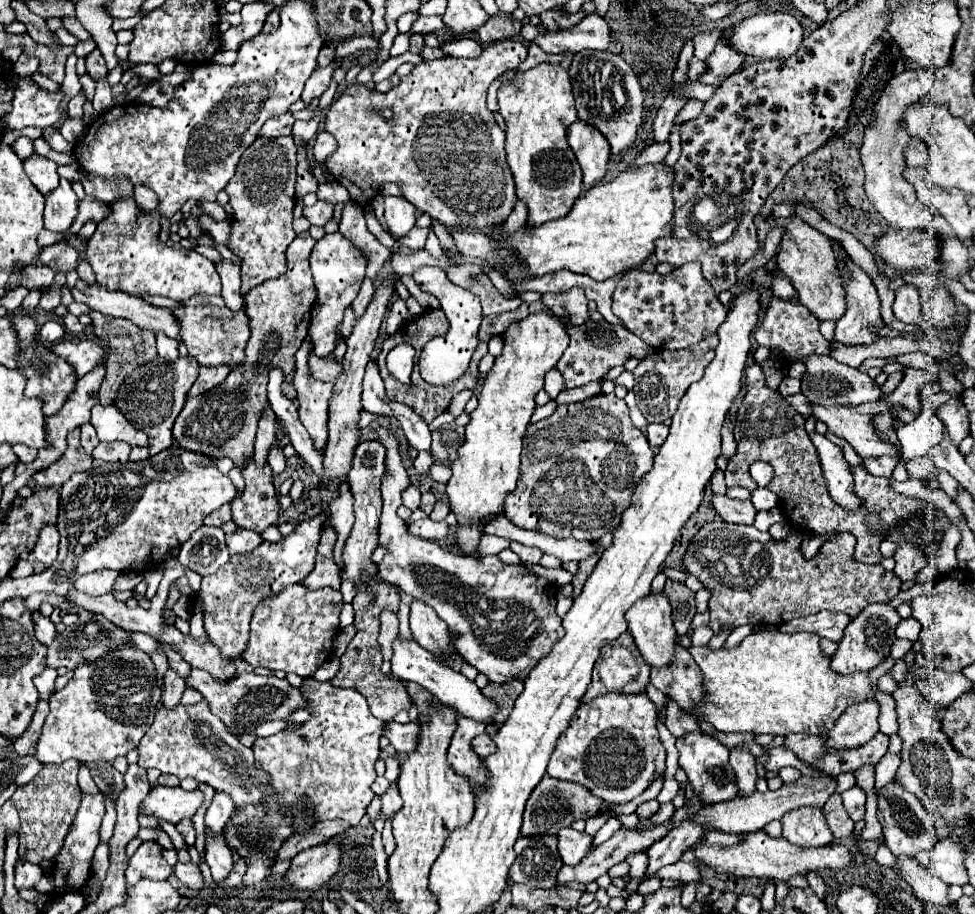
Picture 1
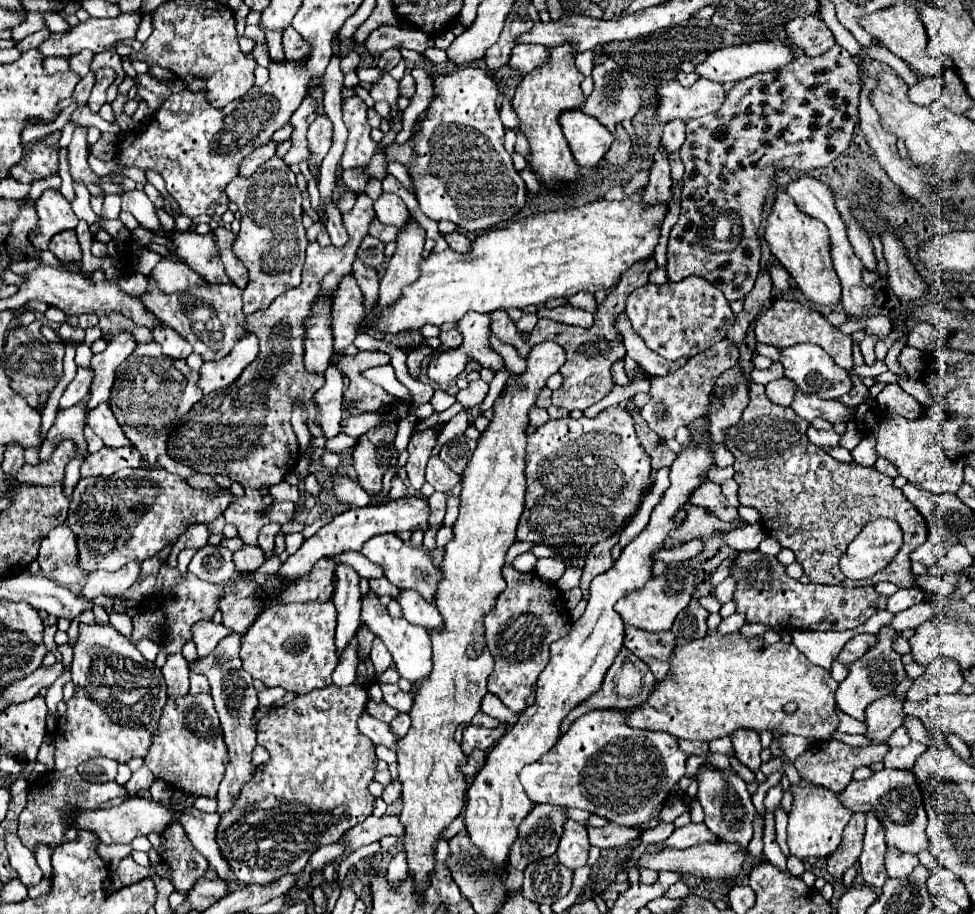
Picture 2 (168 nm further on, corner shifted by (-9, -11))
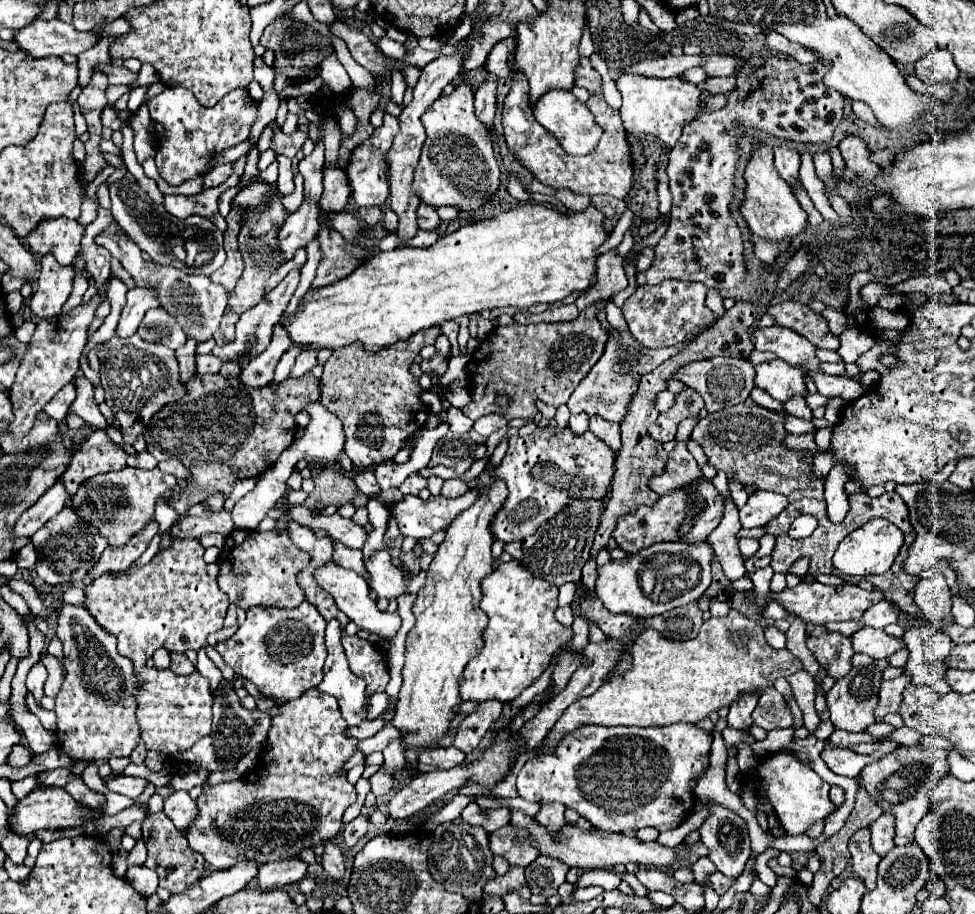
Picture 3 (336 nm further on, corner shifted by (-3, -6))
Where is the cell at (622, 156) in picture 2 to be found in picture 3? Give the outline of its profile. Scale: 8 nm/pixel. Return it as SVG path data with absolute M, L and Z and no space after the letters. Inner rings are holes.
M514 74L512 90L506 96L504 110L502 110L506 144L520 158L520 162L528 170L532 170L542 184L548 184L552 188L570 188L572 192L580 192L580 194L610 194L614 198L624 198L632 188L632 158L626 146L626 130L622 126L618 110L610 108L606 100L600 96L588 98L586 106L592 110L604 134L600 138L600 144L588 156L576 158L566 154L562 146L552 136L548 136L548 130L536 122L532 108L526 102L526 92L528 92L526 78L522 74ZM548 138L550 138L550 144L548 144Z

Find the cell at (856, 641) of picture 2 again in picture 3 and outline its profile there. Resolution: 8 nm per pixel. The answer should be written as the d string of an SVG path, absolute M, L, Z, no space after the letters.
M866 626L860 628L850 638L852 638L852 646L854 646L856 652L868 654L874 660L888 658L888 656L892 656L896 650L900 650L904 646L904 640L892 638L884 630L870 628L870 626L868 628Z

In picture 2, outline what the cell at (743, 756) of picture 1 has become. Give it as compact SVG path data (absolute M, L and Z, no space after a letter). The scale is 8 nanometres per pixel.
M740 729L736 731L732 737L732 745L734 745L734 753L740 759L742 765L746 765L752 771L760 769L760 737L756 731L752 729Z

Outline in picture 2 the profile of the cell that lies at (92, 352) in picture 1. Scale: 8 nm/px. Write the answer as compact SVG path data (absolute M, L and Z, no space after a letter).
M78 367L76 377L74 377L72 383L66 387L66 391L64 391L62 399L60 399L60 409L68 409L68 407L80 403L80 401L88 395L90 385L92 385L92 369Z

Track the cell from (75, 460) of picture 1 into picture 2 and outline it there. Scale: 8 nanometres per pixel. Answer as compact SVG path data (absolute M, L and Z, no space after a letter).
M62 441L54 453L50 455L48 461L40 461L36 467L32 465L24 465L18 475L16 481L24 481L24 483L54 483L54 481L62 481L64 477L64 469L68 465L68 461L76 455L76 445L72 441Z

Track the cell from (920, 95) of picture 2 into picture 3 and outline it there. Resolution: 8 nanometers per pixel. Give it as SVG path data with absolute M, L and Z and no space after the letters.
M932 50L926 58L914 64L916 76L930 84L954 84L958 80L958 68L952 60L952 54L946 50Z

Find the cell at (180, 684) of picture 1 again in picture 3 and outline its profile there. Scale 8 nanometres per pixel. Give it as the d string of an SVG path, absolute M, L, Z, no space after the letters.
M160 648L160 650L156 650L154 652L154 666L158 668L158 670L166 670L166 668L170 668L170 652L166 650L166 648Z

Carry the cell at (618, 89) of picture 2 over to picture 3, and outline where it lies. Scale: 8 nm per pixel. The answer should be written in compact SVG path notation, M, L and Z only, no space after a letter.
M580 58L576 86L586 88L592 96L600 96L602 94L602 76L592 68L592 64L590 64L588 58Z

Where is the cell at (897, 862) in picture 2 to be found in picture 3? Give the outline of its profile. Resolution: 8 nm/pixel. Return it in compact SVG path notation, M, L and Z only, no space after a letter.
M882 814L878 820L870 824L870 832L872 832L872 848L884 858L884 854L894 848L894 816Z

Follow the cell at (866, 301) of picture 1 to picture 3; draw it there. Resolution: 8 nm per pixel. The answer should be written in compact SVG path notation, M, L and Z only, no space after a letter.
M778 146L774 148L774 166L778 170L778 174L792 186L792 188L800 188L800 154L796 150L790 150L786 146Z

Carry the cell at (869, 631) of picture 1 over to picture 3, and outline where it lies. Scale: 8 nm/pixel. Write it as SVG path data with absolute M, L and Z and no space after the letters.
M872 664L862 668L852 668L846 678L836 680L836 684L828 690L826 700L830 706L830 720L836 728L848 730L848 732L864 732L866 726L874 724L874 708L878 702L878 690L882 684L882 670Z

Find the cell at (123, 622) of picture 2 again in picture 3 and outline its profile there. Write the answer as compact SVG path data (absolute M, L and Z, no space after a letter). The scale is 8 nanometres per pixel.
M70 586L64 590L64 600L68 604L82 604L84 606L86 604L86 592L80 586Z

